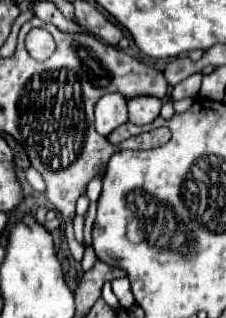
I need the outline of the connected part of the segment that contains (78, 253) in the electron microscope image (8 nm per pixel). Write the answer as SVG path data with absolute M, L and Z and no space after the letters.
M73 218L65 220L65 238L69 244L71 255L79 262L84 256L85 248L81 246L81 244L76 241L75 236L73 236Z

